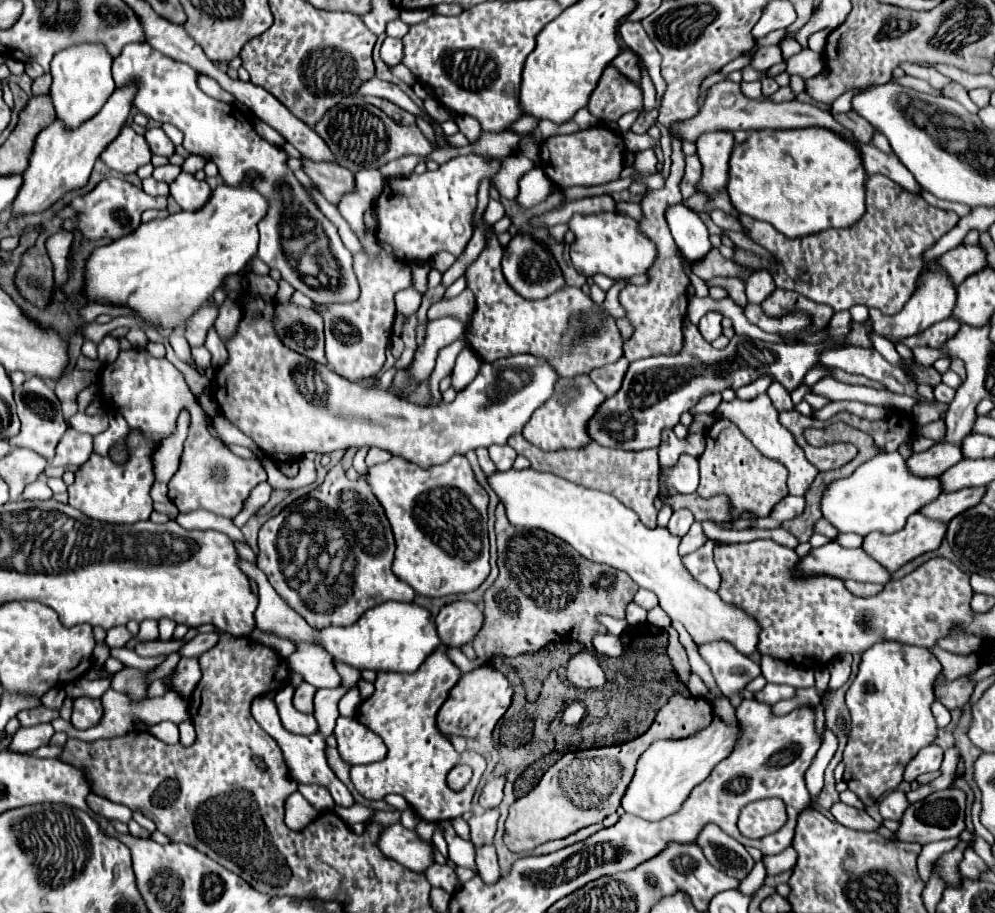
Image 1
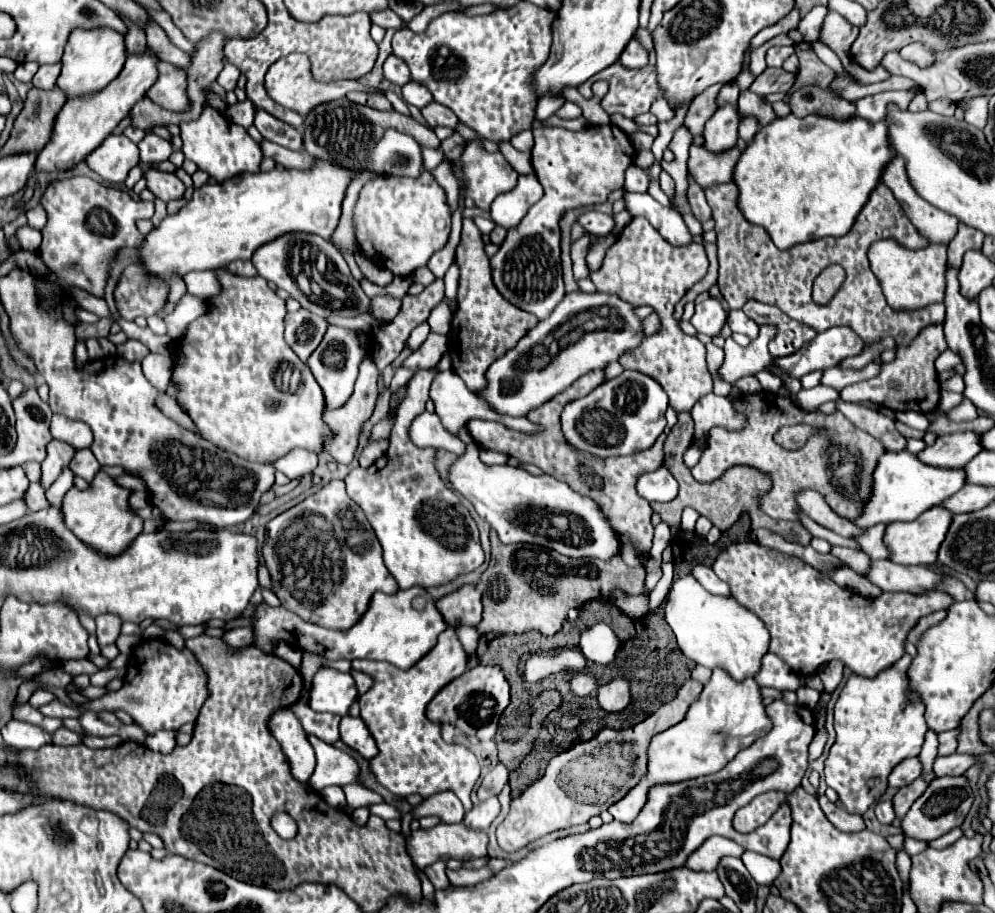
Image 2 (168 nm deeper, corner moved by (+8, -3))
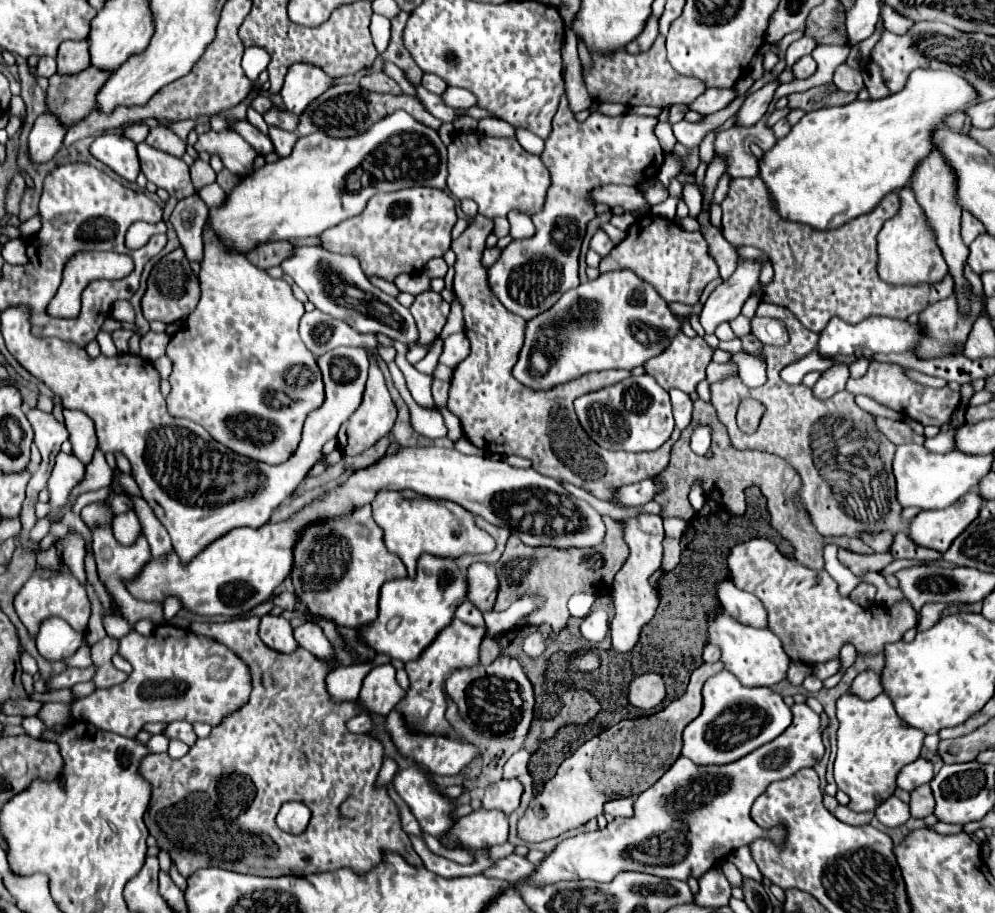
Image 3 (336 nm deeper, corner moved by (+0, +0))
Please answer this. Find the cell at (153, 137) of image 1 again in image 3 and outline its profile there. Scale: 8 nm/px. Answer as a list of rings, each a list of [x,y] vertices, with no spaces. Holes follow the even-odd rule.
[[[152,128],[146,144],[152,148],[158,148],[166,154],[172,154],[176,158],[182,158],[182,154],[186,152],[186,142],[182,142],[174,132],[170,132],[168,128]]]

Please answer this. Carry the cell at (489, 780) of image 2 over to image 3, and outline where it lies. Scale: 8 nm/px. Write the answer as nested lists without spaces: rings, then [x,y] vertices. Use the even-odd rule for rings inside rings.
[[[520,750],[516,754],[512,754],[504,766],[504,778],[518,778],[522,774],[526,774],[526,764],[528,764],[530,754],[526,750]]]

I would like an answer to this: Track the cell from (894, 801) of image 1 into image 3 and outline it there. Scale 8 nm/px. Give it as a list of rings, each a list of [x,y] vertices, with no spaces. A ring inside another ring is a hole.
[[[890,796],[886,802],[882,802],[882,804],[876,808],[874,814],[876,814],[876,818],[878,818],[884,826],[890,826],[890,828],[902,826],[902,824],[910,818],[908,804],[902,802],[900,798],[896,798],[896,796]]]

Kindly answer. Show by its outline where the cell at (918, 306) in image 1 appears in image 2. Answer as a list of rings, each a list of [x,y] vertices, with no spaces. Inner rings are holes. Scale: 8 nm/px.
[[[880,239],[870,245],[868,261],[872,273],[882,285],[882,293],[892,309],[920,309],[944,301],[946,287],[946,247],[932,245],[924,249],[906,249],[894,239]]]

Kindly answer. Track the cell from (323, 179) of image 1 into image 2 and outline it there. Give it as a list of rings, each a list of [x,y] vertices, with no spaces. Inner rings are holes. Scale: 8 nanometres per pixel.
[[[260,141],[260,149],[264,157],[274,159],[278,165],[286,169],[308,169],[310,167],[310,155],[306,151],[290,151],[286,147],[280,147],[272,141]]]

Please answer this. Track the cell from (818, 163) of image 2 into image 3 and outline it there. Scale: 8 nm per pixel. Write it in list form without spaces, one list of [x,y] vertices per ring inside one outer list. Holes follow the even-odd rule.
[[[914,70],[906,88],[882,100],[854,100],[838,108],[820,108],[800,118],[790,132],[768,150],[760,162],[760,178],[768,188],[770,202],[786,222],[806,224],[814,230],[836,230],[850,220],[868,214],[888,194],[908,184],[916,164],[928,156],[934,146],[930,132],[942,124],[942,118],[956,110],[966,110],[976,102],[974,88],[946,70]]]

